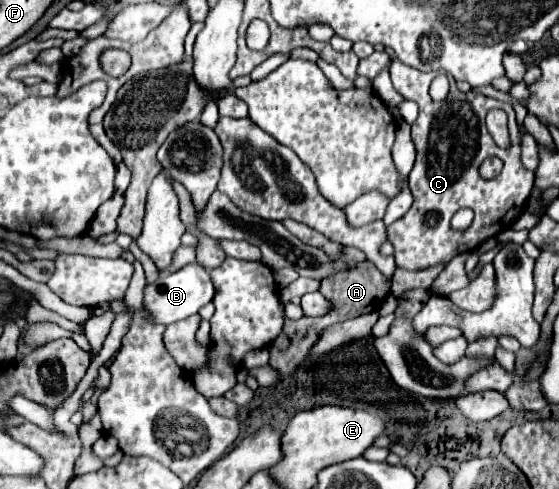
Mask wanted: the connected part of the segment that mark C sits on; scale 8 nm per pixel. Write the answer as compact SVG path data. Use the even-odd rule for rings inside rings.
M394 60L390 66L390 76L392 76L392 84L394 88L406 98L406 100L414 100L420 106L420 116L418 120L412 124L412 142L416 146L416 164L410 172L410 190L414 194L414 204L412 208L406 212L406 216L402 216L402 220L396 220L390 228L388 228L388 238L394 244L396 250L396 266L404 268L404 270L426 270L432 266L448 266L448 262L464 252L472 252L476 250L480 244L486 242L486 238L498 236L504 230L512 228L514 220L522 214L526 200L530 198L530 192L534 188L534 172L522 168L520 160L518 160L518 140L520 140L520 132L518 132L518 124L516 124L516 114L512 110L510 104L506 102L498 102L492 100L480 92L460 92L456 88L456 80L448 74L449 94L444 102L434 102L428 94L428 86L432 82L432 78L436 76L436 72L420 72L416 68L410 68L406 64L402 64L400 60ZM492 108L504 108L508 118L510 118L510 146L508 148L500 148L496 146L496 142L492 140L492 136L486 130L486 112ZM490 156L500 156L500 160L504 162L502 172L492 178L492 180L484 180L480 176L480 164L490 158ZM460 208L472 208L476 214L476 222L472 222L472 226L464 232L454 232L450 230L450 218L456 214L456 210Z

